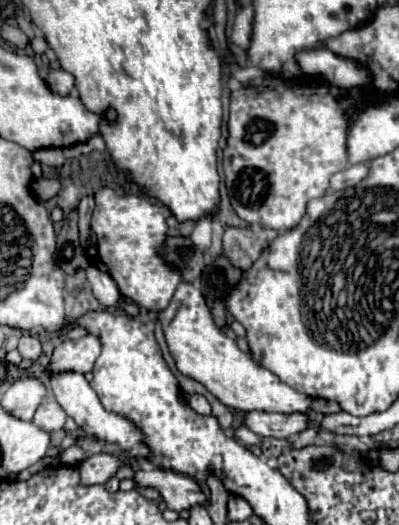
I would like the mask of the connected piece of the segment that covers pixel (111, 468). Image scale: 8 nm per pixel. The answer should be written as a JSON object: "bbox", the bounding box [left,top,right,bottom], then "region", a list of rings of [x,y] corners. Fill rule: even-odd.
{"bbox":[80,454,124,484],"region":[[[94,454],[88,456],[84,462],[80,462],[80,480],[82,484],[106,484],[120,468],[124,462],[118,456],[112,454]]]}

